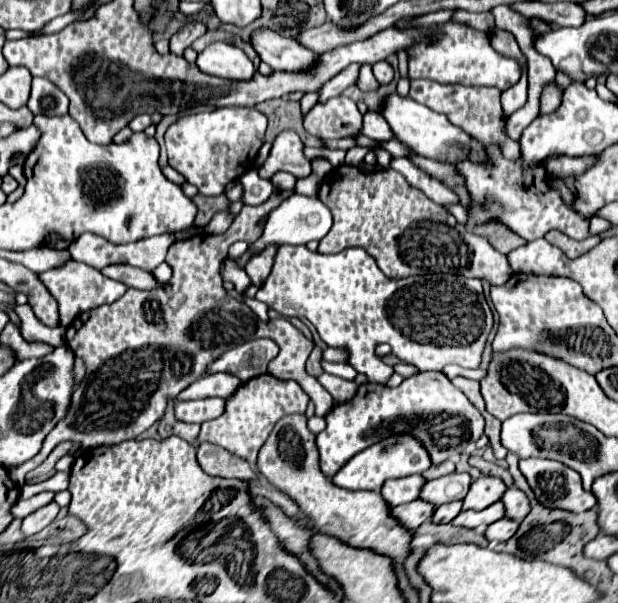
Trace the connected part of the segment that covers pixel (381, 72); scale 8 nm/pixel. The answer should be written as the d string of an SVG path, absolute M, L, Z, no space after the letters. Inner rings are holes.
M377 61L377 63L373 65L373 73L375 73L375 77L377 77L377 81L379 81L381 85L391 83L391 79L393 79L393 67L391 67L387 61Z

